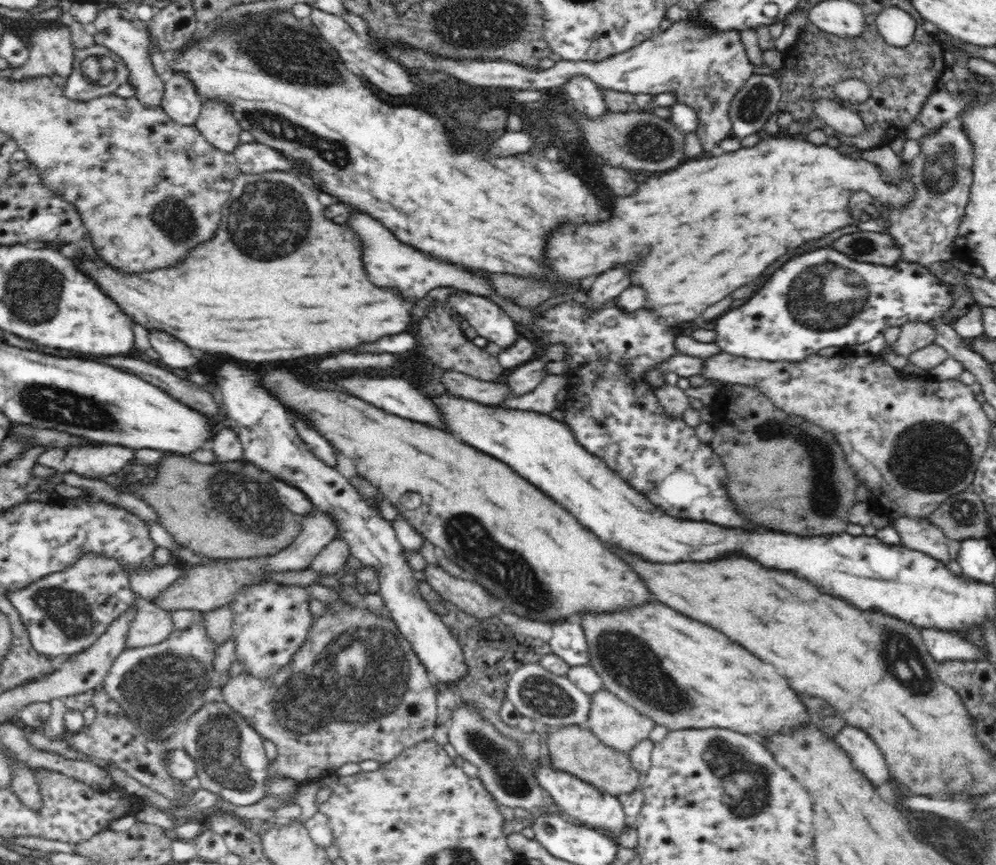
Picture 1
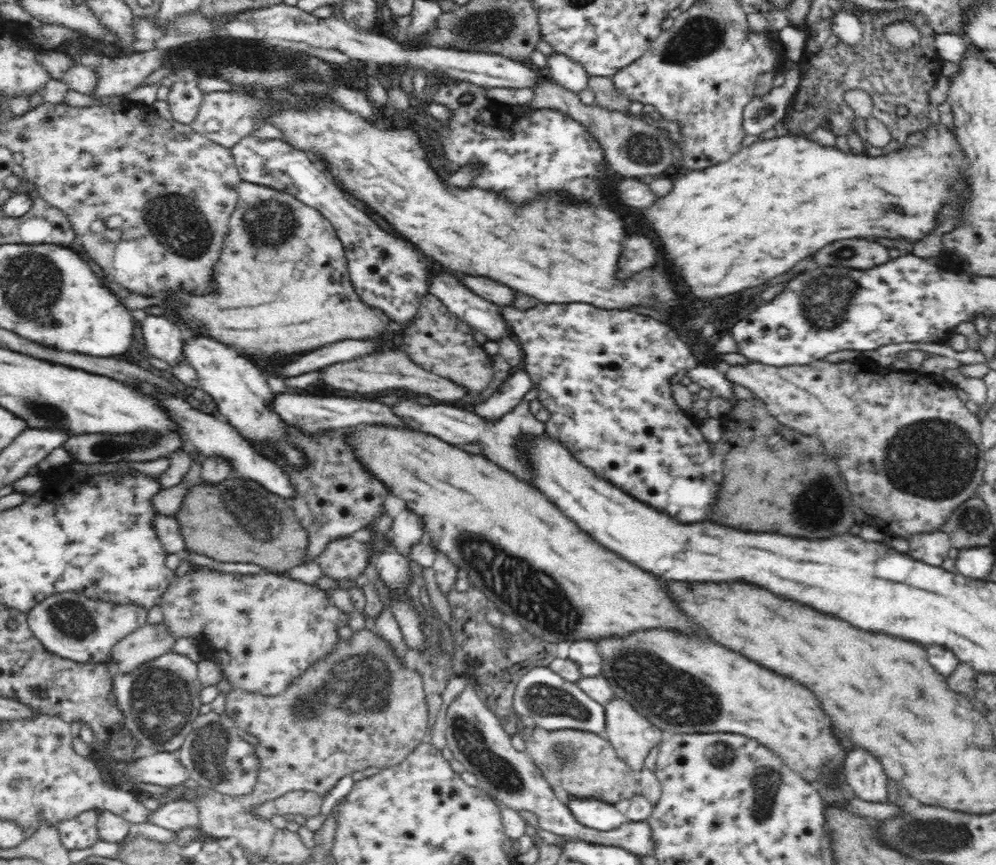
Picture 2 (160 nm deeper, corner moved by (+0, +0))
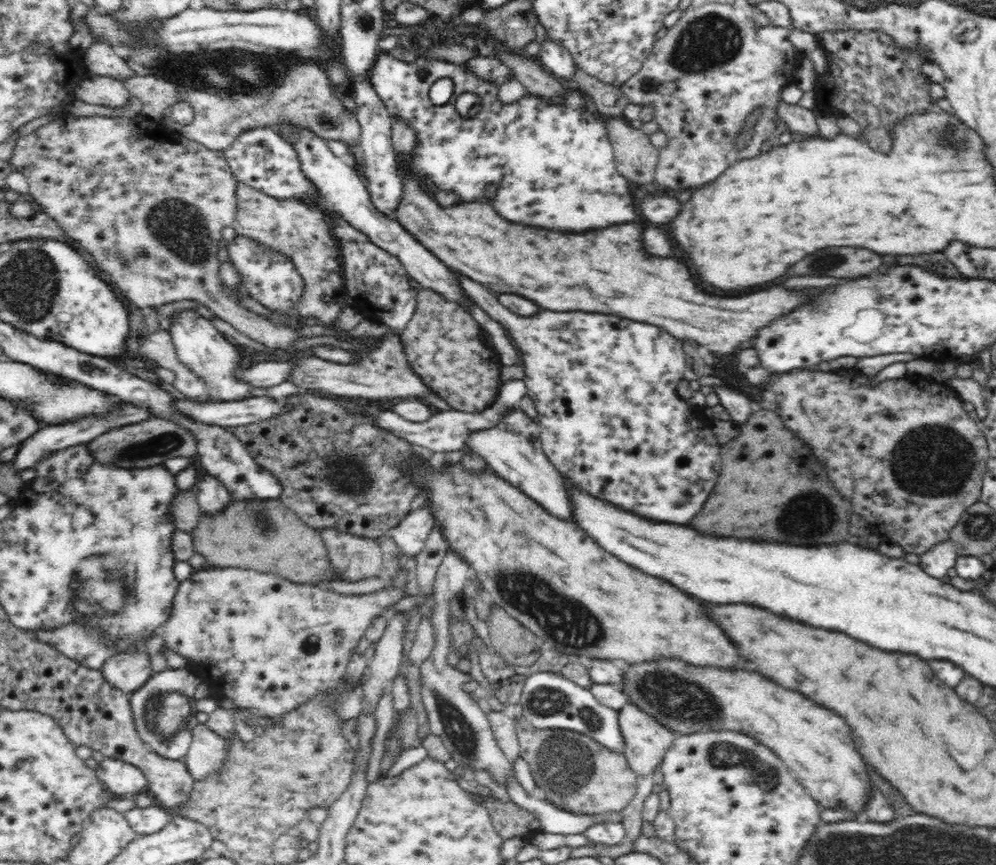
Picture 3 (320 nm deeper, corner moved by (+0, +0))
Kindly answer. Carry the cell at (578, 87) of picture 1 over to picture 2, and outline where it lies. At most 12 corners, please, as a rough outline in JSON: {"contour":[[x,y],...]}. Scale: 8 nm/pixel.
{"contour":[[560,53],[547,56],[555,83],[576,94],[589,89],[580,63]]}

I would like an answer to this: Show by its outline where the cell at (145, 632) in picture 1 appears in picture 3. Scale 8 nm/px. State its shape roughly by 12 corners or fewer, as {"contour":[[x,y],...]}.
{"contour":[[145,650],[122,651],[100,668],[122,693],[150,679]]}

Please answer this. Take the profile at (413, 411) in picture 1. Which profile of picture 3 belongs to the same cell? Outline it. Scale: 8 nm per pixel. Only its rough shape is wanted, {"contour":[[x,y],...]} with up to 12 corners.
{"contour":[[519,406],[466,446],[548,514],[575,522],[566,483]]}

